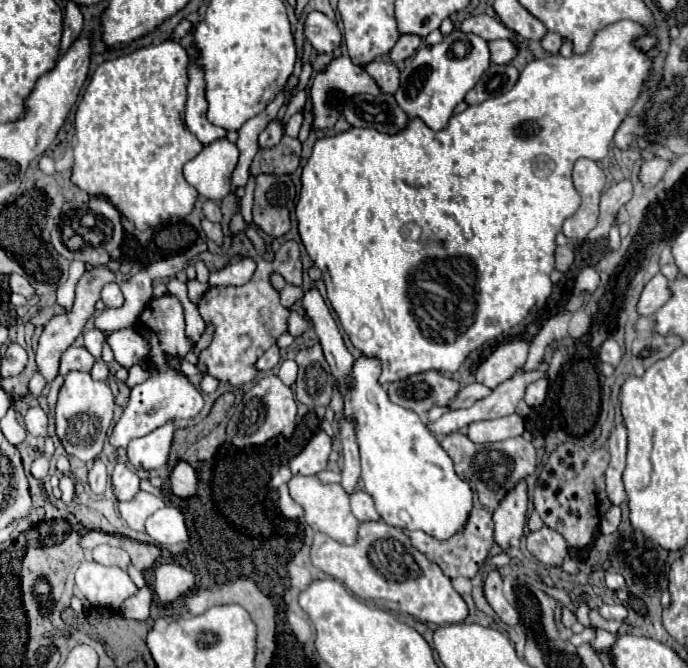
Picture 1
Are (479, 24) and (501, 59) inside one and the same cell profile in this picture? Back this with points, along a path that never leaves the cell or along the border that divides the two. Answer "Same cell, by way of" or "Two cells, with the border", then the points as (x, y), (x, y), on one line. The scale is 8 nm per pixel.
Two cells, with the border (489, 42), (498, 39), (509, 39), (513, 42), (516, 42)

